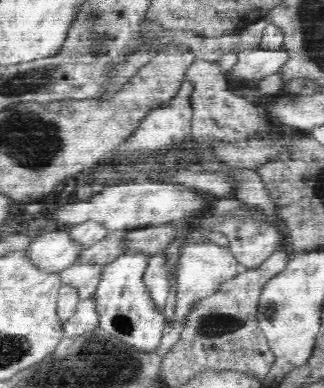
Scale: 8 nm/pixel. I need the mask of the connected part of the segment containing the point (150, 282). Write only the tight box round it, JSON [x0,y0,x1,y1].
[143,250,169,313]

